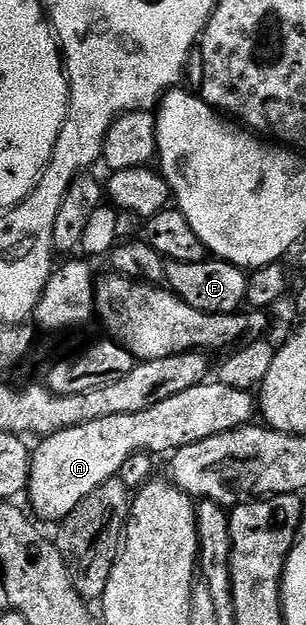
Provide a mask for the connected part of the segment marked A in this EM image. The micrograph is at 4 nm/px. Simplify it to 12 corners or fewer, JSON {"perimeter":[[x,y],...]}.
{"perimeter":[[206,380],[147,411],[42,436],[28,508],[64,522],[132,453],[250,424],[250,390]]}

